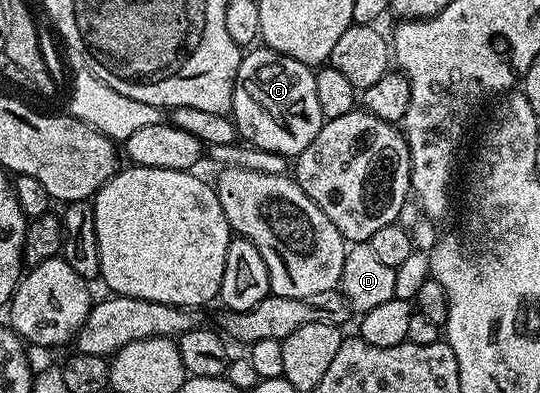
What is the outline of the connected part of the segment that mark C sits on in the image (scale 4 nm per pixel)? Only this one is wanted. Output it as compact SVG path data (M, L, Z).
M267 48L249 49L240 60L230 111L237 135L251 147L257 146L266 152L282 154L289 160L295 159L297 154L310 148L310 140L318 136L326 121L322 116L322 108L318 108L318 92L314 88L315 79L313 67L305 62L299 62Z

